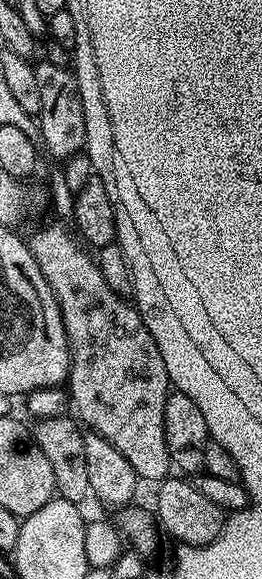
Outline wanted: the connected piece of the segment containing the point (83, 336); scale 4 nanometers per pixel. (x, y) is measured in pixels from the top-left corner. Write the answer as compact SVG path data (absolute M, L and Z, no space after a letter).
M55 224L42 226L32 238L27 238L26 244L46 283L54 291L58 307L62 311L72 360L66 382L71 408L91 432L102 435L102 439L114 443L114 447L122 451L141 482L159 483L174 469L170 451L166 447L164 430L164 412L170 386L166 363L162 363L162 351L158 351L158 343L154 343L154 335L150 335L135 304L127 296L116 293L110 283L106 283L97 258L71 232L68 234L63 224Z

